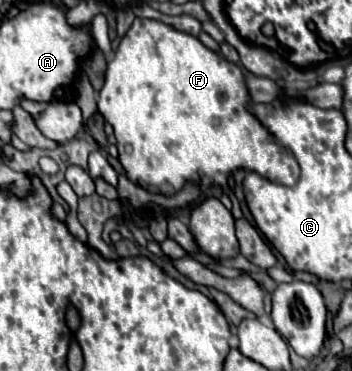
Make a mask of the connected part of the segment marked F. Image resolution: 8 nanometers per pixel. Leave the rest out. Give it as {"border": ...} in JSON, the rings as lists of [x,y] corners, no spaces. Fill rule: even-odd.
{"border":[[[135,18],[133,26],[121,40],[115,58],[109,62],[105,86],[99,92],[99,110],[113,126],[119,162],[127,178],[155,194],[173,196],[185,182],[199,182],[203,186],[225,186],[233,170],[245,168],[261,176],[293,186],[299,180],[299,164],[283,152],[265,132],[265,128],[247,112],[251,98],[247,94],[243,70],[223,56],[205,48],[195,36],[177,32],[159,20]]]}

